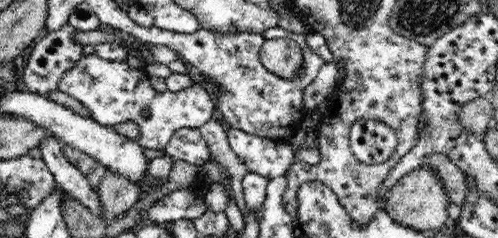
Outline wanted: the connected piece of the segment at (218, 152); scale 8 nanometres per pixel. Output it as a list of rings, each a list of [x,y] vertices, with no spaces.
[[[210,118],[198,129],[208,144],[210,159],[222,167],[224,179],[228,177],[232,197],[235,199],[240,213],[242,213],[244,222],[246,222],[248,209],[245,204],[242,181],[248,172],[244,162],[240,162],[238,155],[230,147],[224,122]]]

